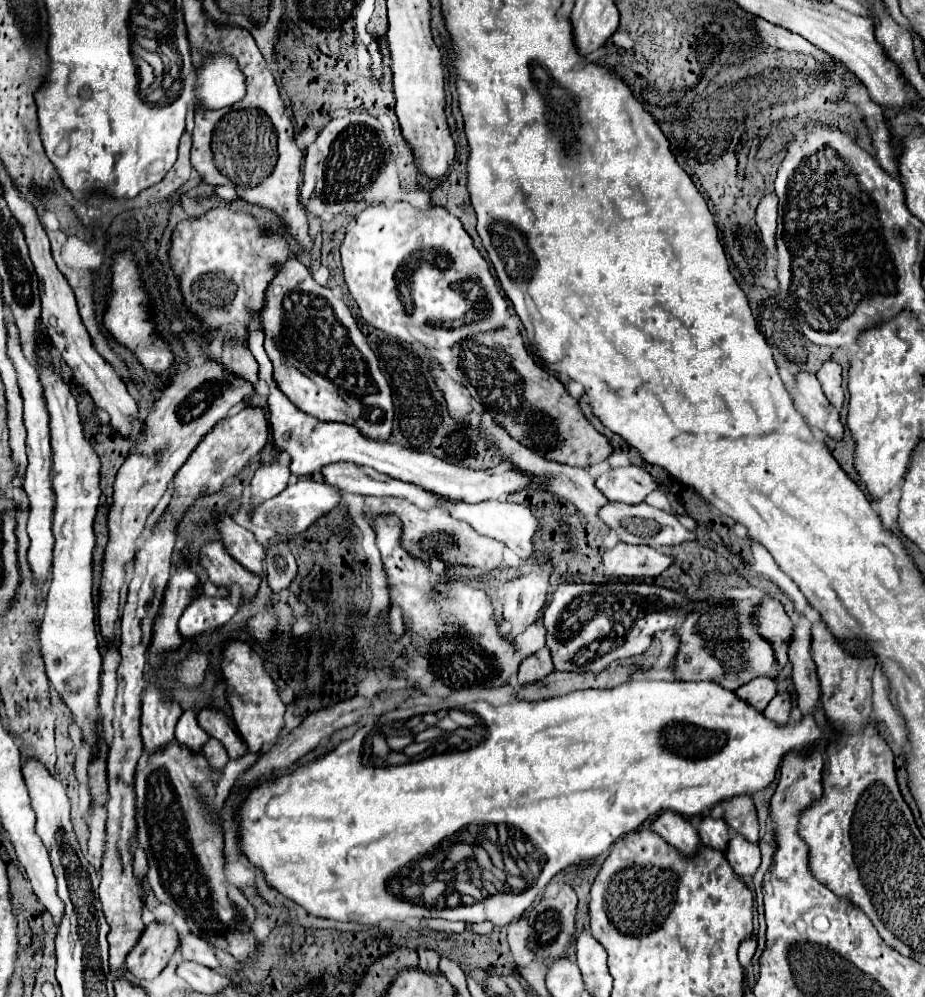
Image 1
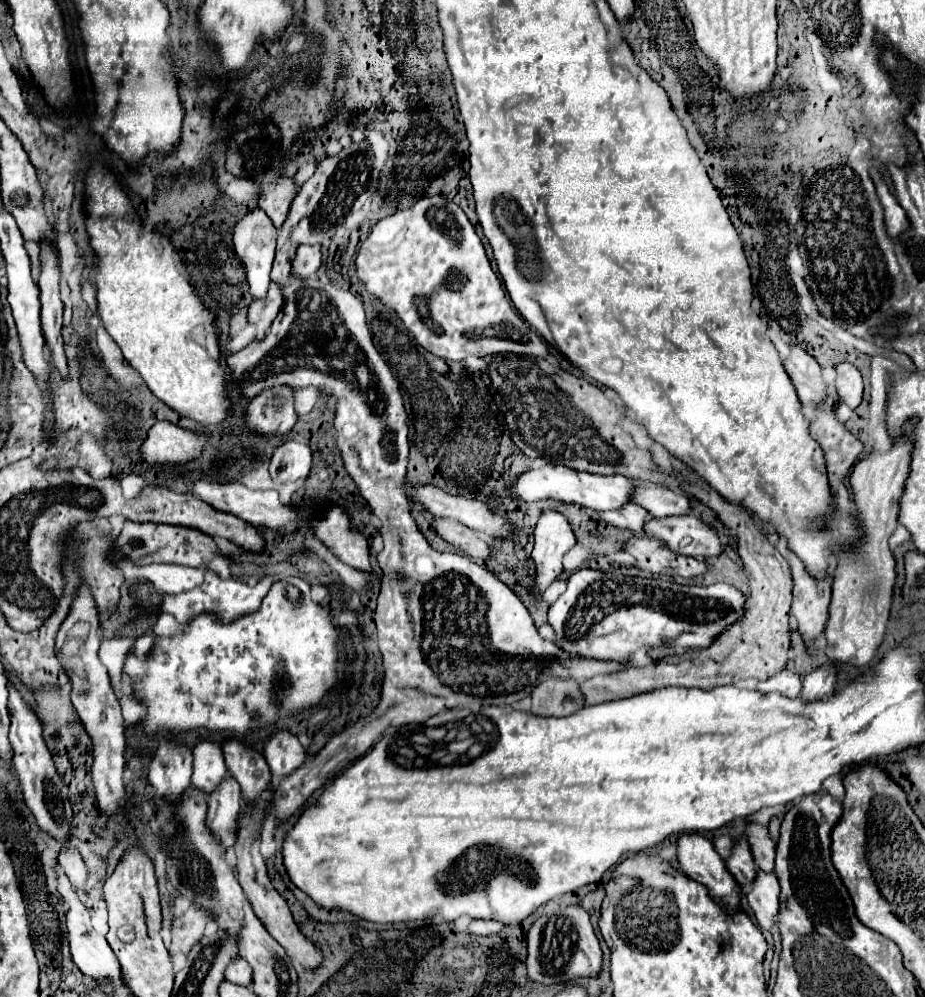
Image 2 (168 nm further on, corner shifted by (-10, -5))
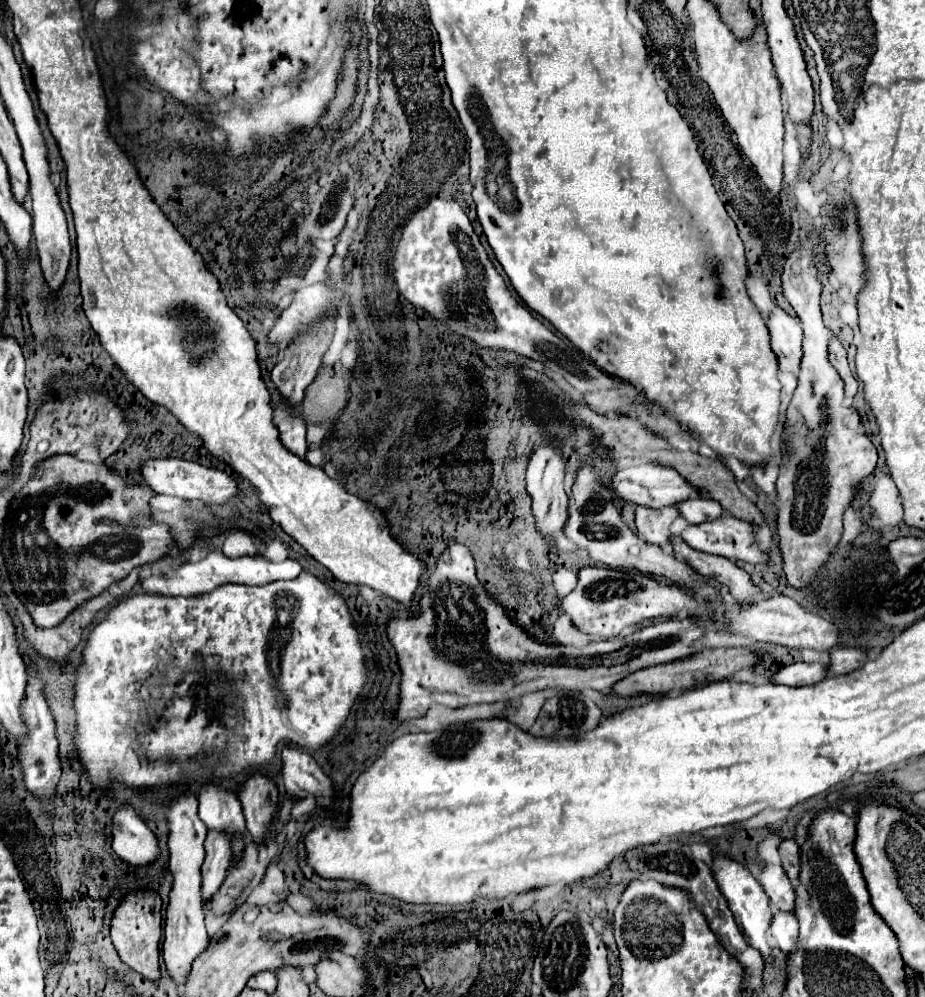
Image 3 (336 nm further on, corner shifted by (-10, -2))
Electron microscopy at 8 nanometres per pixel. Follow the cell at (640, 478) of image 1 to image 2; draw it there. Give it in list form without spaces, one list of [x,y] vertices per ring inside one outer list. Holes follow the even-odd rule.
[[[659,485],[639,487],[639,495],[635,495],[635,503],[645,507],[653,517],[687,515],[691,509],[687,495],[679,495]]]

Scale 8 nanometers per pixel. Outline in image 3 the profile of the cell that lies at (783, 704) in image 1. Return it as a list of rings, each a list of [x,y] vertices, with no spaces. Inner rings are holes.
[[[833,648],[829,652],[827,672],[829,674],[849,674],[865,660],[865,652],[859,648]]]

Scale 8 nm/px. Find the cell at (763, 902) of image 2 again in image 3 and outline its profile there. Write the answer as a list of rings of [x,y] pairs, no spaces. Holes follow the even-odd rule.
[[[773,908],[771,936],[773,936],[773,944],[781,948],[785,954],[793,952],[799,936],[797,916],[793,912],[779,912],[779,908]]]

